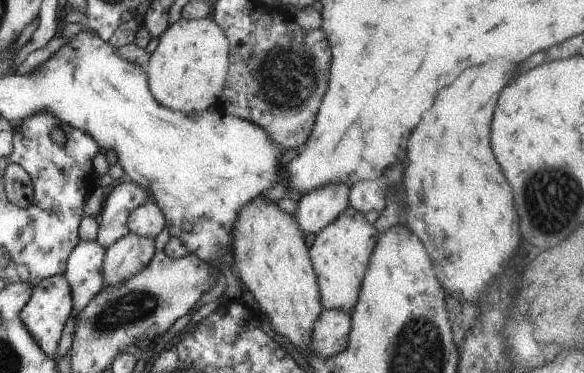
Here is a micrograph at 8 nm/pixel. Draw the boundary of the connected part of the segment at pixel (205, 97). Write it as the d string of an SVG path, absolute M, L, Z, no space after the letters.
M209 17L187 21L180 18L175 23L169 24L169 27L161 33L159 44L144 67L149 92L159 105L184 114L214 108L225 82L229 65L228 55L225 33Z

